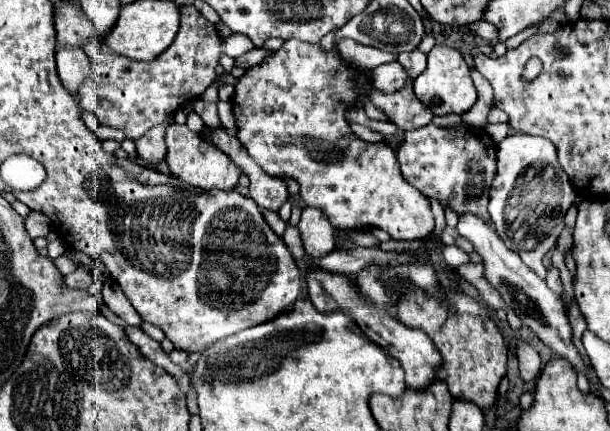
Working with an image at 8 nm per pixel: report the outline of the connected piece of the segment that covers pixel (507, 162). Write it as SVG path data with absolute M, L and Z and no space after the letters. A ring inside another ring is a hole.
M523 133L507 135L497 145L497 175L493 179L493 187L489 191L489 215L497 229L497 235L503 239L503 243L517 251L517 255L541 277L545 279L545 265L543 257L557 245L557 239L563 231L563 217L567 209L573 205L573 185L561 165L557 163L557 151L553 143L545 137L533 137Z

